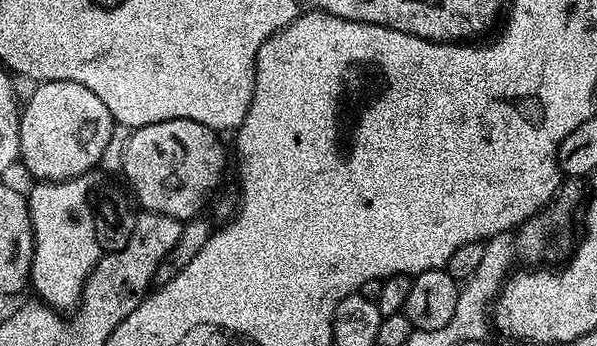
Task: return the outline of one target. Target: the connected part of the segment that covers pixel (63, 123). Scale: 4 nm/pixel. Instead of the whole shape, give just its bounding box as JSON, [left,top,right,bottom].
[20,81,116,181]

